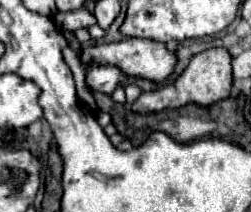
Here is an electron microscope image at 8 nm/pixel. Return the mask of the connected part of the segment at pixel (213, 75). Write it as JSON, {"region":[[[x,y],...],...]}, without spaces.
{"region":[[[213,47],[203,53],[197,53],[191,57],[185,71],[179,75],[179,79],[169,85],[155,91],[143,91],[139,99],[131,105],[135,113],[155,113],[163,111],[167,107],[181,107],[187,103],[199,103],[199,105],[213,105],[225,97],[229,97],[233,85],[233,69],[231,69],[231,55],[225,47]]]}

